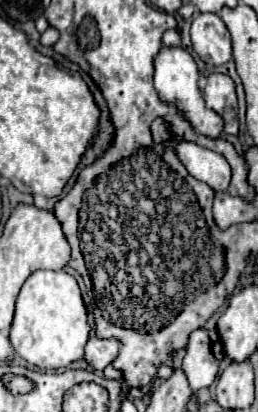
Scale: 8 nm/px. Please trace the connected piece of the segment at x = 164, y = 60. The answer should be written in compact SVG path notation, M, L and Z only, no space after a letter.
M164 47L156 61L154 61L154 87L158 91L158 97L160 101L164 103L172 103L176 105L182 113L186 113L190 119L186 119L196 133L202 133L206 137L220 137L222 135L222 117L214 111L206 111L204 107L204 99L202 99L202 93L200 93L200 87L198 87L198 67L196 67L196 61L192 59L192 55L188 51L184 51L182 47Z

